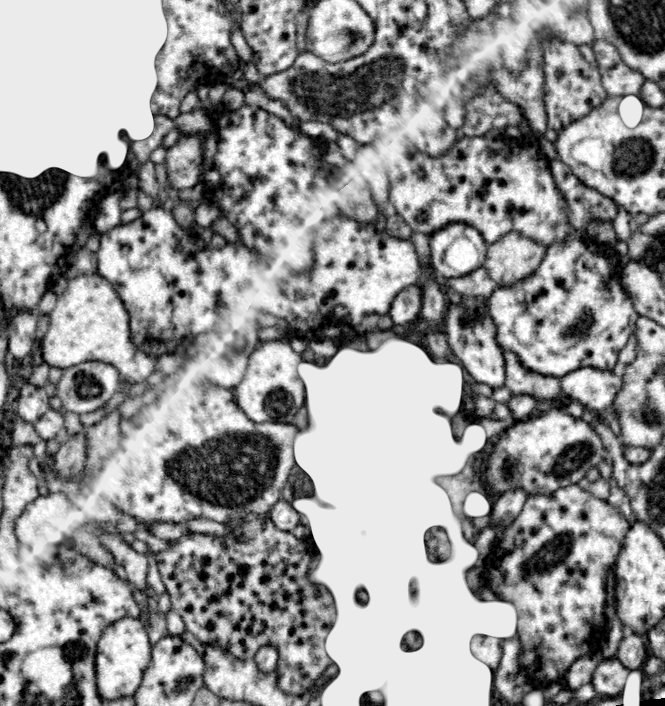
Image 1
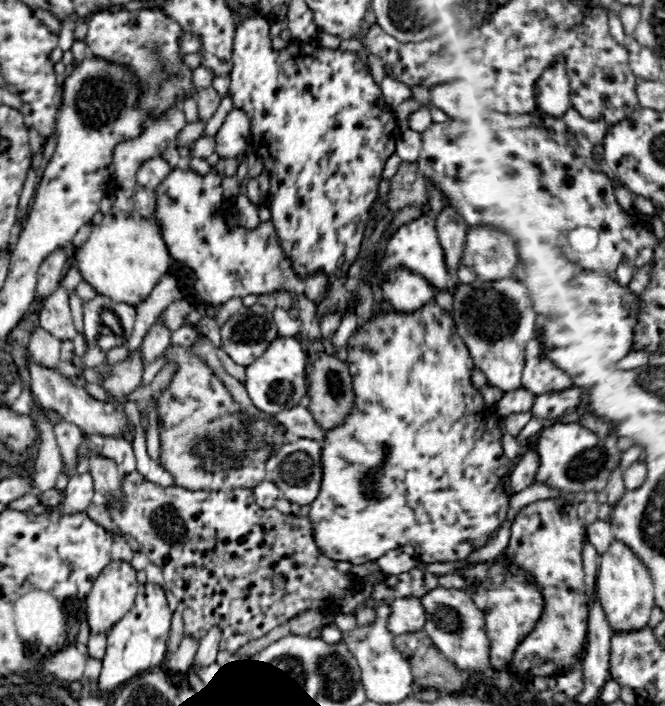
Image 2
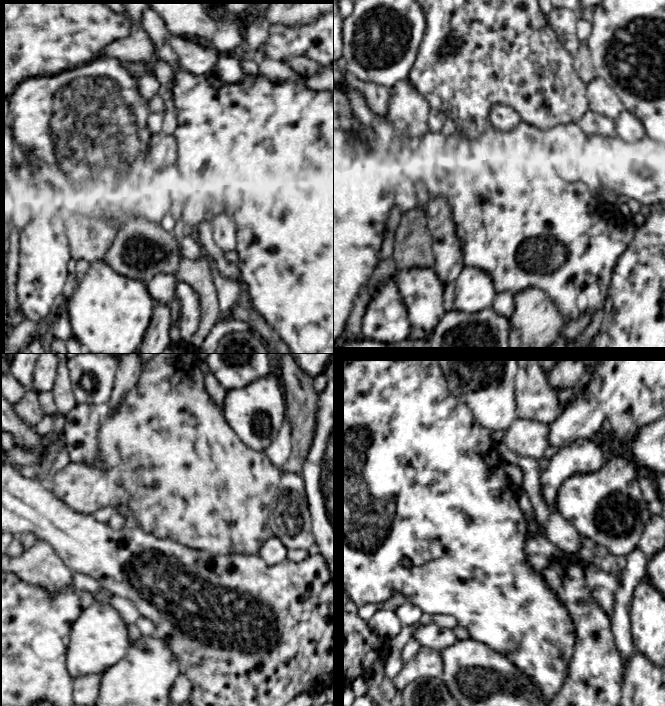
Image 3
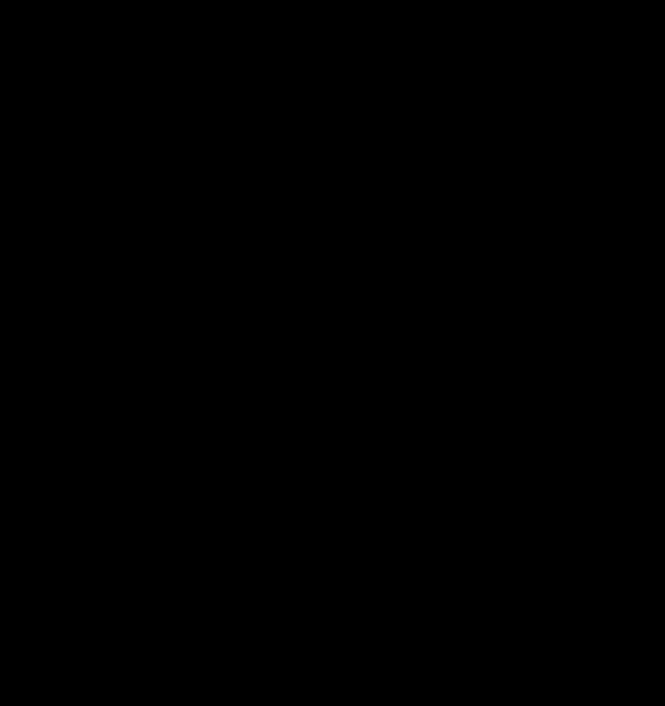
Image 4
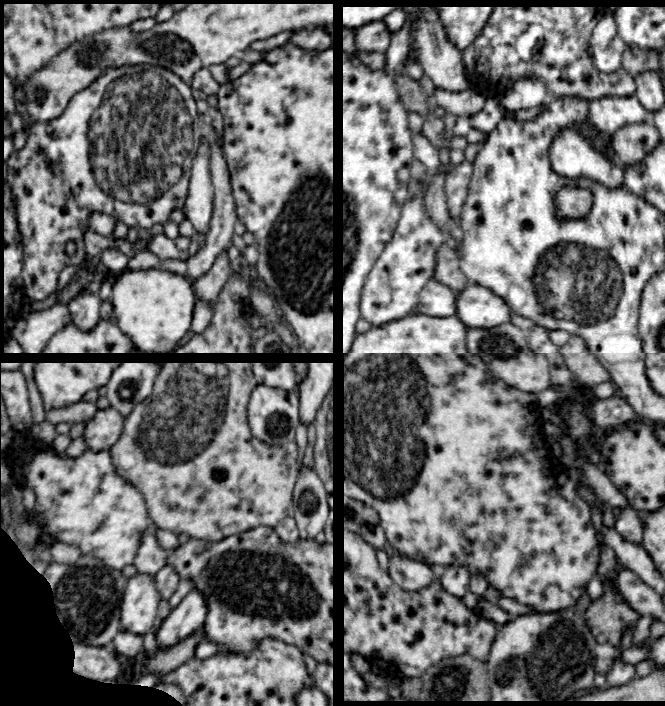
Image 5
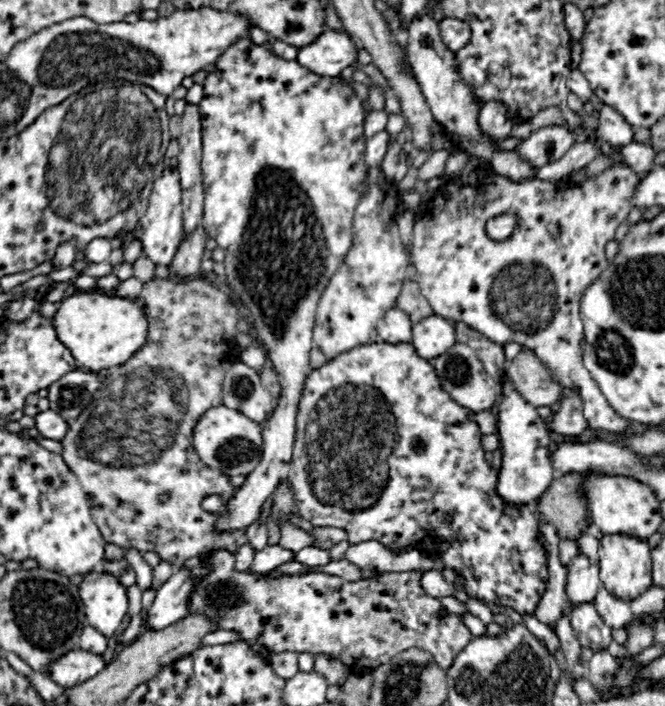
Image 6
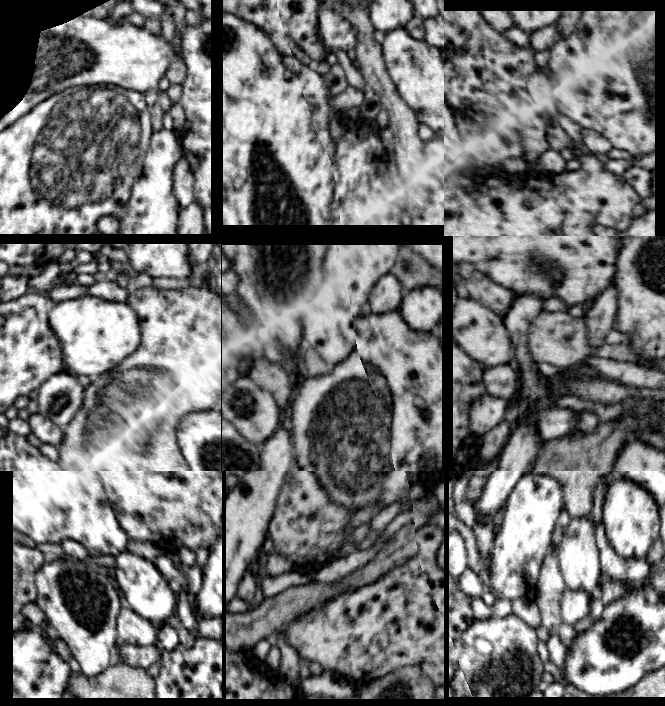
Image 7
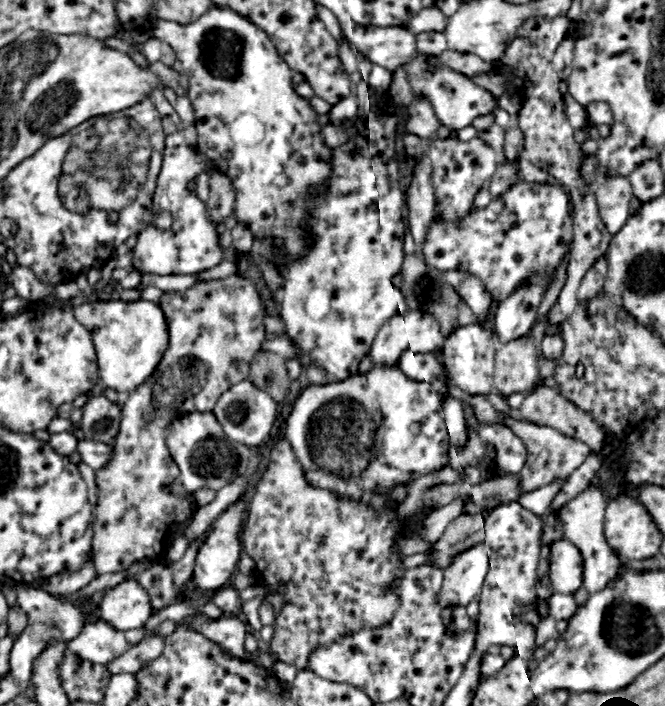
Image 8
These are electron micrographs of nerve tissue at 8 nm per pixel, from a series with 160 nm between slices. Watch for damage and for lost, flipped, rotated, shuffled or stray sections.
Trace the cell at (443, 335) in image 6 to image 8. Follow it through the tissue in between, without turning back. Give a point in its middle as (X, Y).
(417, 333)

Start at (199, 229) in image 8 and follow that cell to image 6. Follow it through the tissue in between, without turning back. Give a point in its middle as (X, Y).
(161, 228)

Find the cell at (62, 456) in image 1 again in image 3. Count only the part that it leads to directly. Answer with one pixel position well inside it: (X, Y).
(131, 364)

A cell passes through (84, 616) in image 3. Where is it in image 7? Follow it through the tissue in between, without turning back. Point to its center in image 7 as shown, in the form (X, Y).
(146, 591)

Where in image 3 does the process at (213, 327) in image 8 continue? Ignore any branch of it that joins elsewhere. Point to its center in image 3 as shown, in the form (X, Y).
(167, 451)

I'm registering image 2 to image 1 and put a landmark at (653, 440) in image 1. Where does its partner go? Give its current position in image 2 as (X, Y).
(649, 458)

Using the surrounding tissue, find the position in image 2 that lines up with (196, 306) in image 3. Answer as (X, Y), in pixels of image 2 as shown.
(219, 276)

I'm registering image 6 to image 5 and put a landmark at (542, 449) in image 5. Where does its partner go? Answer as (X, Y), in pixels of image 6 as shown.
(498, 474)

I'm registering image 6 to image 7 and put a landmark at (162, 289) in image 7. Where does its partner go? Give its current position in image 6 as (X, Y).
(167, 279)

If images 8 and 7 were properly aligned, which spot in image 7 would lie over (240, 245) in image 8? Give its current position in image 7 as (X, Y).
(230, 259)

